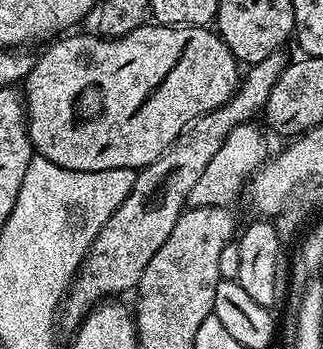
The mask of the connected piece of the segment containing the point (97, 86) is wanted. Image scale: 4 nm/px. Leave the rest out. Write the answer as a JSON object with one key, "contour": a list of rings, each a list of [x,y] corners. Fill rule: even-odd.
{"contour":[[[148,23],[114,39],[90,37],[87,33],[67,36],[71,35],[52,40],[46,46],[48,49],[36,56],[35,66],[22,82],[21,96],[27,111],[27,134],[32,150],[69,171],[144,169],[198,117],[221,108],[241,80],[240,62],[235,60],[223,38],[201,25]]]}

